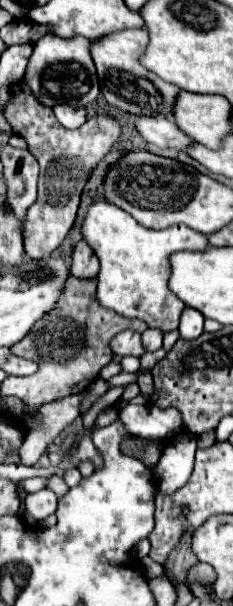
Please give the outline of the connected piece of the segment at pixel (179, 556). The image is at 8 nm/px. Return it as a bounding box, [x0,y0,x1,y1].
[165,532,197,582]

